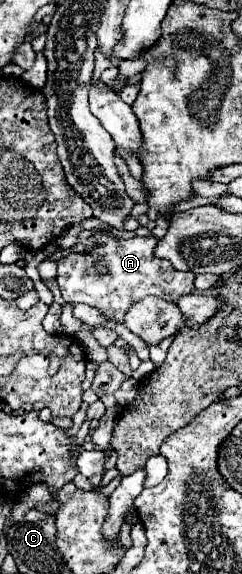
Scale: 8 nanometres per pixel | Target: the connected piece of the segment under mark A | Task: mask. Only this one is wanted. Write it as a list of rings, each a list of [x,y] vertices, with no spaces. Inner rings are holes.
[[[95,231],[95,245],[87,253],[71,253],[57,261],[57,283],[65,303],[87,303],[101,309],[107,317],[123,321],[127,307],[145,295],[159,295],[167,301],[177,301],[179,295],[193,293],[195,275],[175,271],[167,259],[153,255],[155,237],[117,239],[105,231]]]

